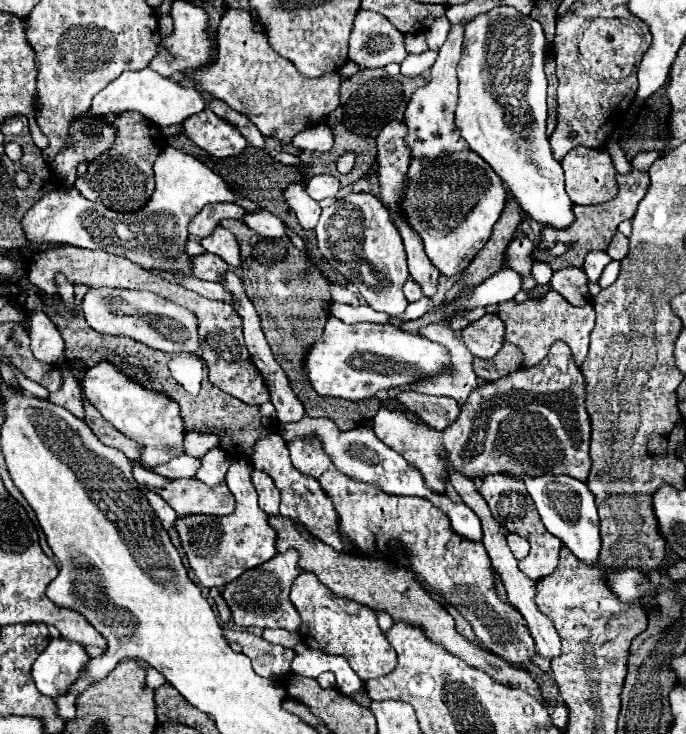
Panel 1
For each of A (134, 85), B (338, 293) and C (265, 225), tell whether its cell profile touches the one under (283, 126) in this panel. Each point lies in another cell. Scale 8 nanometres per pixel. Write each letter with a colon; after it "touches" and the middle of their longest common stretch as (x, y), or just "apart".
A: touches (190, 87)
B: apart
C: apart

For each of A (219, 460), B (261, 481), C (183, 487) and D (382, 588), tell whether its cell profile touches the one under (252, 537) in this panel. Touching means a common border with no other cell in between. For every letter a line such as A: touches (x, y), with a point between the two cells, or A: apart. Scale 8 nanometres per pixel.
A: touches (227, 470)
B: touches (257, 495)
C: touches (215, 515)
D: touches (275, 532)

